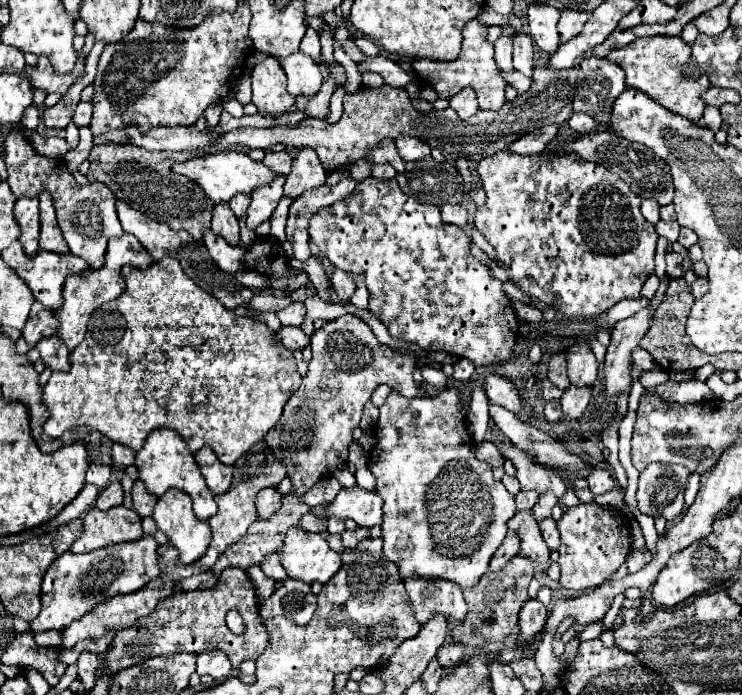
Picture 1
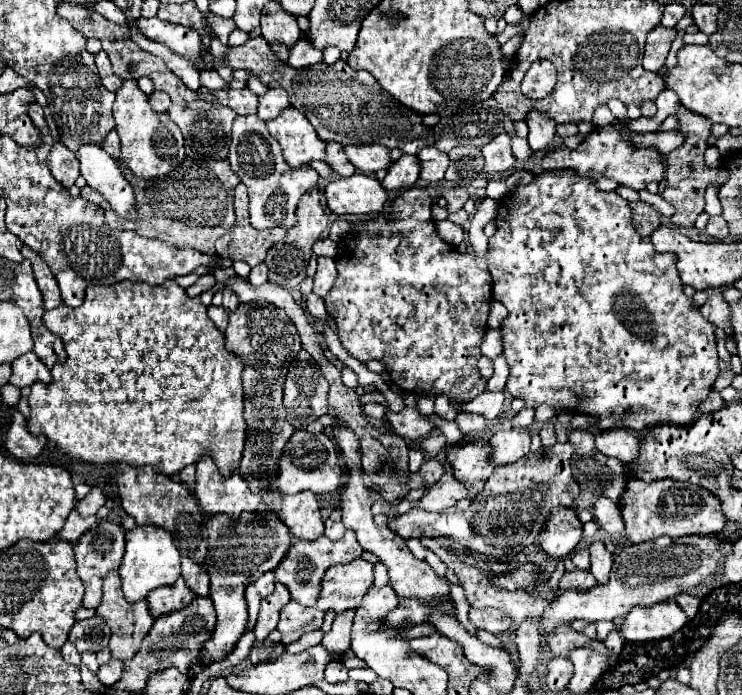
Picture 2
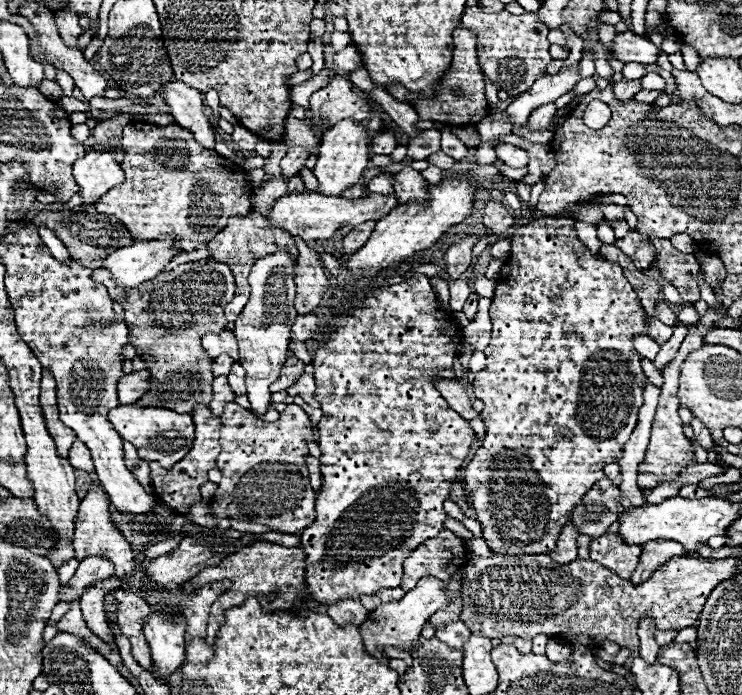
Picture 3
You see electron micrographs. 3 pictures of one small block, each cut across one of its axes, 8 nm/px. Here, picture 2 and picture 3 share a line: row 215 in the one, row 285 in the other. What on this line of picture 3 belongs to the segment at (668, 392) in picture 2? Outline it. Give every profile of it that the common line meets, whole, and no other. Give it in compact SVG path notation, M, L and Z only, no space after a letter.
M546 216L540 220L534 220L532 224L516 228L512 236L512 252L498 272L498 286L496 294L492 298L490 306L490 318L492 318L492 340L488 348L484 350L488 358L488 366L482 372L476 372L474 378L474 394L476 398L484 400L484 426L486 436L482 444L478 446L478 452L470 458L468 466L464 468L462 484L464 490L472 502L472 510L476 512L476 520L482 524L482 538L490 546L492 552L504 554L504 556L522 556L522 554L546 554L556 548L560 530L570 522L572 510L576 504L580 504L584 492L596 484L596 480L604 478L604 464L610 464L612 460L620 460L626 440L630 438L638 420L638 410L642 406L642 388L646 384L646 376L640 368L640 354L632 348L632 336L634 334L646 334L646 312L640 306L640 300L628 280L622 274L622 268L618 264L608 264L608 260L602 260L600 256L592 256L590 250L578 240L574 232L574 218L556 218Z

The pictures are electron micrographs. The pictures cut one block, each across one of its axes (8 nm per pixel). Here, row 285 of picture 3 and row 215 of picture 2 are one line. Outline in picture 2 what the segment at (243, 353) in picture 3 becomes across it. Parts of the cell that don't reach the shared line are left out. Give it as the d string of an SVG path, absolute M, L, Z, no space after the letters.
M256 114L252 116L236 116L232 124L232 142L228 152L228 162L232 164L232 170L240 176L240 180L248 186L250 196L250 222L258 230L266 228L290 228L296 222L296 204L300 202L300 196L304 192L312 190L320 176L310 166L302 168L290 168L286 160L282 158L280 144L276 138L270 136L266 122L262 122Z

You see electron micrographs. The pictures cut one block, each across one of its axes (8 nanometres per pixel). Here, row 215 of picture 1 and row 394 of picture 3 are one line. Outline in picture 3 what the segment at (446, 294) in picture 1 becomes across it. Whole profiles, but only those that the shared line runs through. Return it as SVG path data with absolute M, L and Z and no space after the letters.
M414 274L406 282L392 284L392 286L378 286L372 294L362 298L354 304L354 310L348 310L346 314L338 316L334 320L334 328L330 330L330 336L326 342L322 342L316 348L314 354L314 378L316 378L316 400L322 404L322 420L318 424L318 446L320 446L320 464L322 464L322 488L316 494L316 520L302 530L300 534L300 546L306 554L306 590L310 598L320 606L332 606L340 600L360 600L364 594L376 594L382 588L398 588L402 580L402 562L410 556L414 548L424 544L426 540L434 538L444 520L446 512L442 508L444 500L448 498L450 484L456 480L456 472L462 466L462 462L470 454L470 446L474 444L474 430L470 428L468 420L464 420L458 412L454 412L448 402L440 396L440 392L434 388L432 378L454 378L452 360L456 354L460 354L460 342L454 342L454 336L462 334L462 326L446 312L430 286L428 276Z

